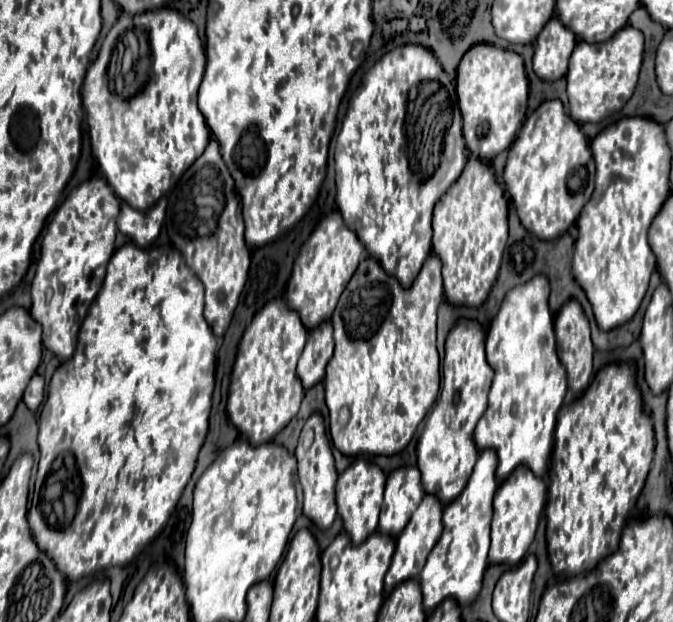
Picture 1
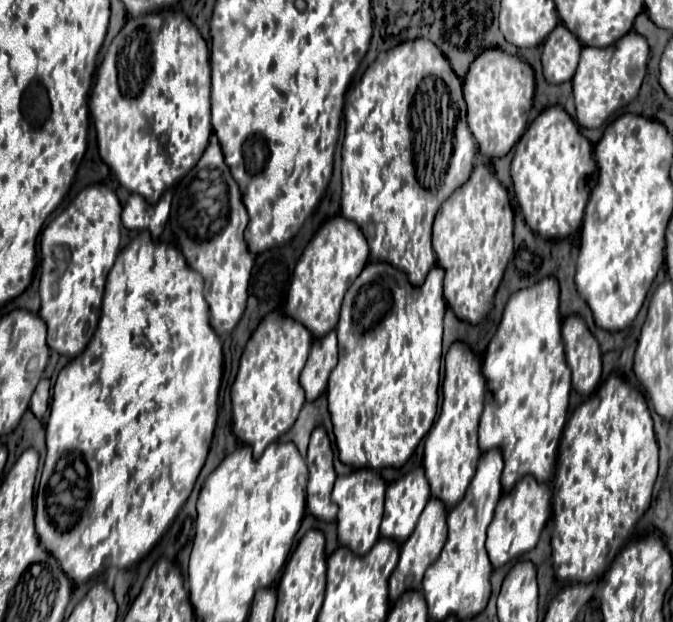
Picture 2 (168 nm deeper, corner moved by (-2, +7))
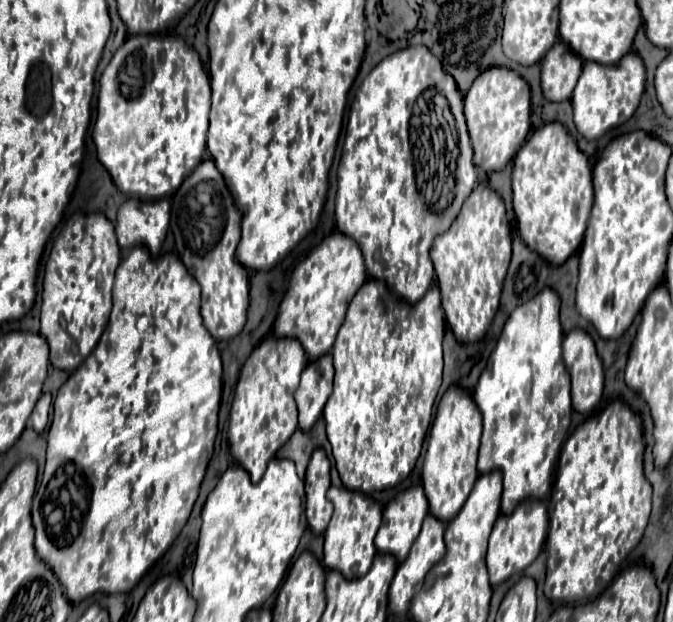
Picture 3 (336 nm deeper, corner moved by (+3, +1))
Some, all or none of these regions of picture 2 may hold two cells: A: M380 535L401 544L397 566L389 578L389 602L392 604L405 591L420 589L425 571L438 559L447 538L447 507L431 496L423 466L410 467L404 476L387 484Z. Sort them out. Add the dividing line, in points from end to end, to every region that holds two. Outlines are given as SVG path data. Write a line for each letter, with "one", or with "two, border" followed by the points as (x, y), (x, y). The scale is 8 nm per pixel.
A: two, border (431, 496), (416, 519), (413, 529), (400, 543)

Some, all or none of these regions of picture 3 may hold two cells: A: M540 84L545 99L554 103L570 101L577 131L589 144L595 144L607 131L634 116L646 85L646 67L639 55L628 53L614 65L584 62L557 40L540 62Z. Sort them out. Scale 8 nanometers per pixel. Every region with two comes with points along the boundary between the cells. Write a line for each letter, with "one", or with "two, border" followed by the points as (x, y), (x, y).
A: two, border (584, 62), (577, 81), (570, 100)

